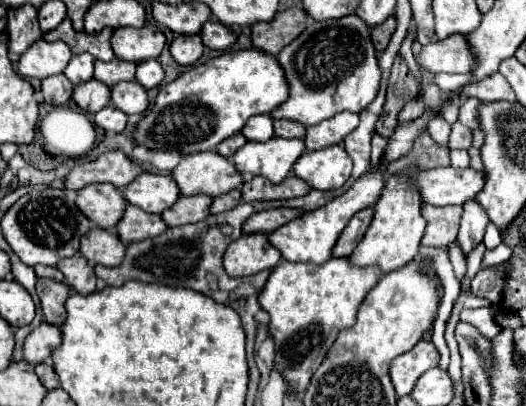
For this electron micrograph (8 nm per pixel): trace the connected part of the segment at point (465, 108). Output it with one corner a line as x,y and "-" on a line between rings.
466,98
464,104
460,106
460,116
458,120
468,126
470,130
478,130
480,128
480,112
478,112
478,106
482,102
478,98

